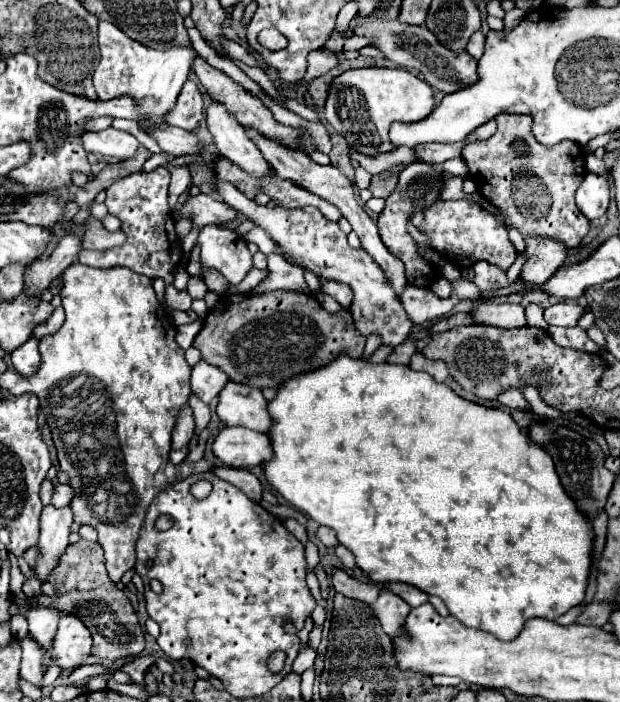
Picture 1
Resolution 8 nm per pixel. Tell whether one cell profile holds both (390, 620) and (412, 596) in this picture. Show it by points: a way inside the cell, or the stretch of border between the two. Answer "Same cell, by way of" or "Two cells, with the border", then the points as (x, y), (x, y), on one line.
Two cells, with the border (383, 587), (401, 597), (412, 608)

